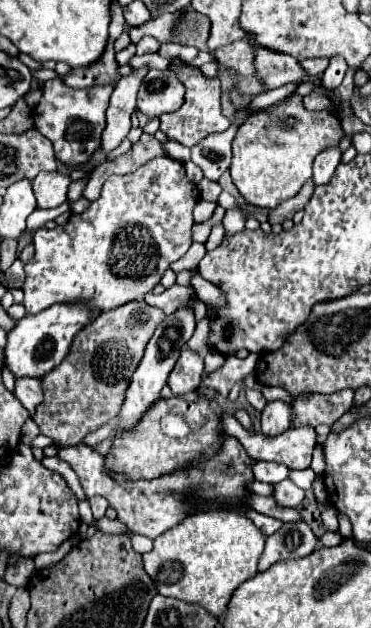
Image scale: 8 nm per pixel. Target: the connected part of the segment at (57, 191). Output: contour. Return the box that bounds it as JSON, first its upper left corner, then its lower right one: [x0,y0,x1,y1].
[32,172,70,208]

